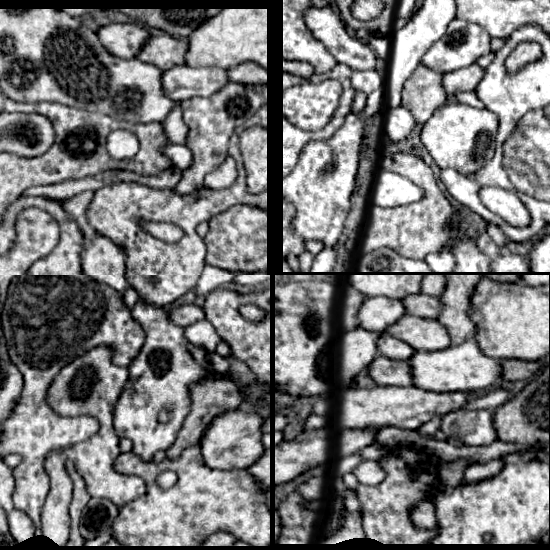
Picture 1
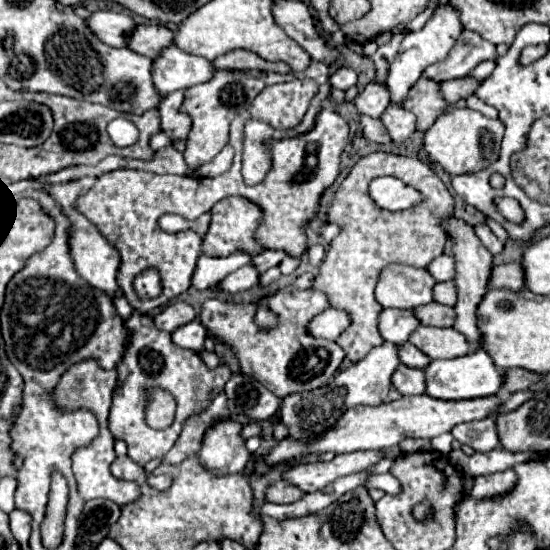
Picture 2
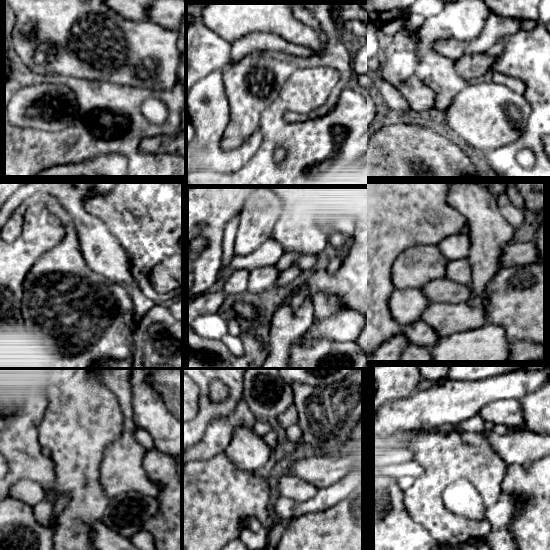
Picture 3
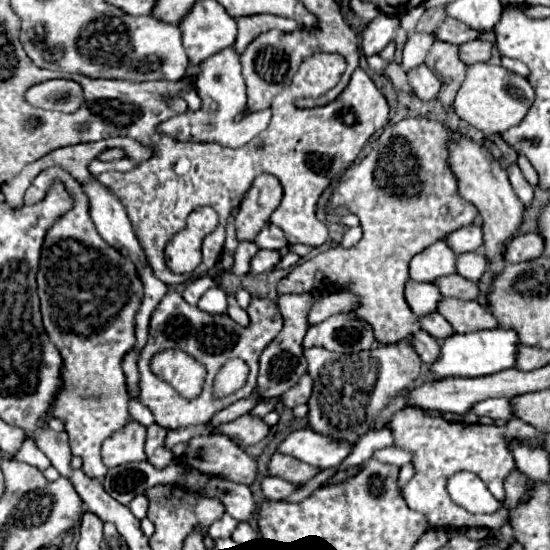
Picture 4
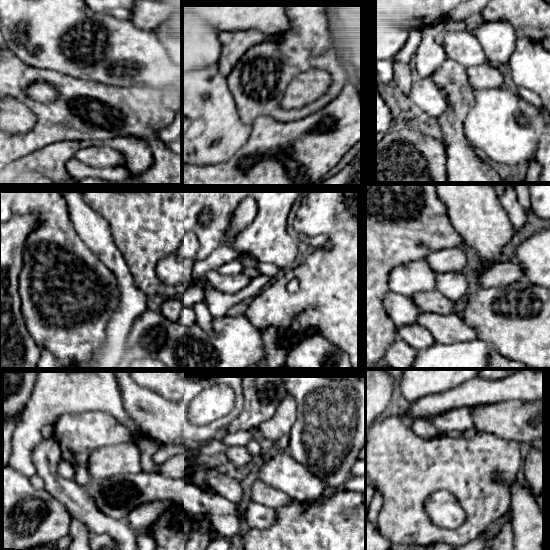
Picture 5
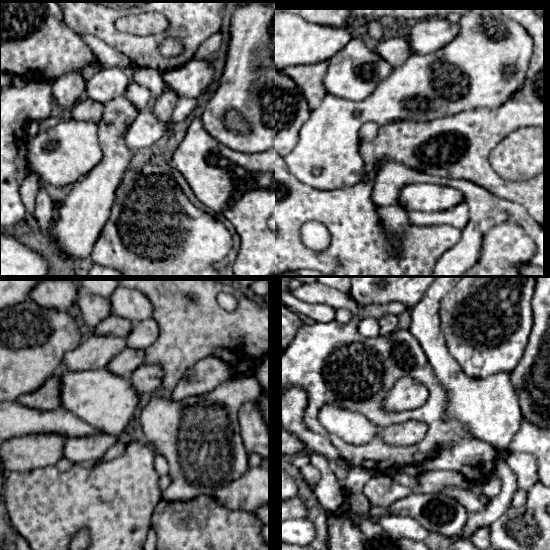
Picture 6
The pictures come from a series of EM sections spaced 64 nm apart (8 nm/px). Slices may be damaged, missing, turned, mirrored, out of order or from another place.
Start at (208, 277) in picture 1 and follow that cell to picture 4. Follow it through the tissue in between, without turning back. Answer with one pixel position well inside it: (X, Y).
(273, 238)

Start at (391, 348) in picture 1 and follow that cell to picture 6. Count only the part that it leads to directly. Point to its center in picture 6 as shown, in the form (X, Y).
(123, 365)

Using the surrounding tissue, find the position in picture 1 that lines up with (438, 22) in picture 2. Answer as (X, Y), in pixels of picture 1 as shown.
(430, 16)

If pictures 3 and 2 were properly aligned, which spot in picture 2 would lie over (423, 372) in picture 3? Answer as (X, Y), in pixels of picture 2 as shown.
(392, 386)

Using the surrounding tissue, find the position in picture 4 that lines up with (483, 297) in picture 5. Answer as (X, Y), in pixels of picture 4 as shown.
(497, 277)

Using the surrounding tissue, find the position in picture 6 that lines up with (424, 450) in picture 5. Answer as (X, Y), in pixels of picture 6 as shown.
(102, 478)

